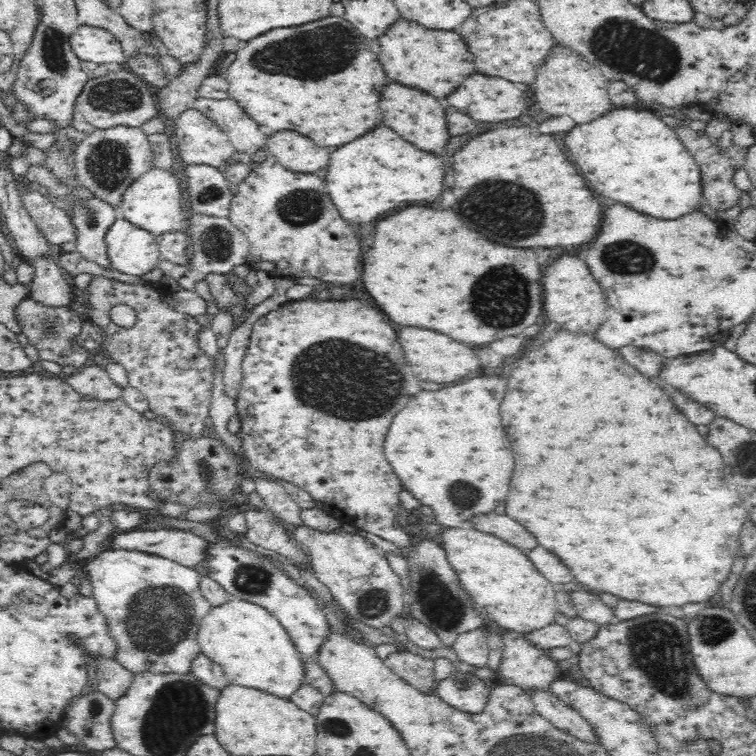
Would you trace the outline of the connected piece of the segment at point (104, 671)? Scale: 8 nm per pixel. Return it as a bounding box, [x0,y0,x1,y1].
[96,661,133,702]

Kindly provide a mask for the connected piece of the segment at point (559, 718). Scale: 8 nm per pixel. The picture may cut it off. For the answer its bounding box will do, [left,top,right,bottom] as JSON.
[532,692,600,743]

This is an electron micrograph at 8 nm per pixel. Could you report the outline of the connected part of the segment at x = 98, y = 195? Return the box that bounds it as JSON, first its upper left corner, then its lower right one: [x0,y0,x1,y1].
[75,125,154,211]

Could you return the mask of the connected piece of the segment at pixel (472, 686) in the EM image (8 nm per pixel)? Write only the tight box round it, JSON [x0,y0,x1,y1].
[433,671,490,715]

